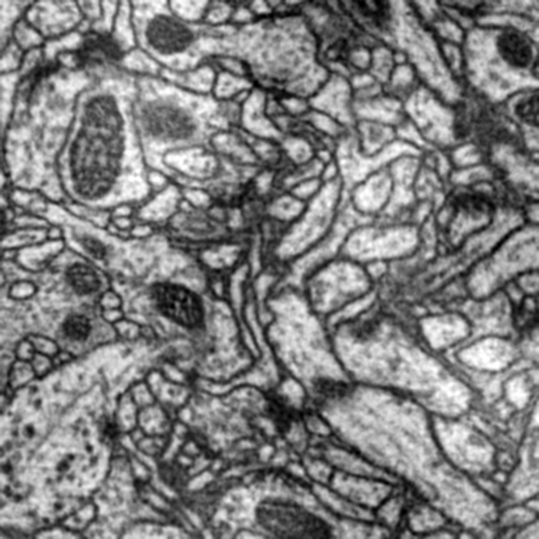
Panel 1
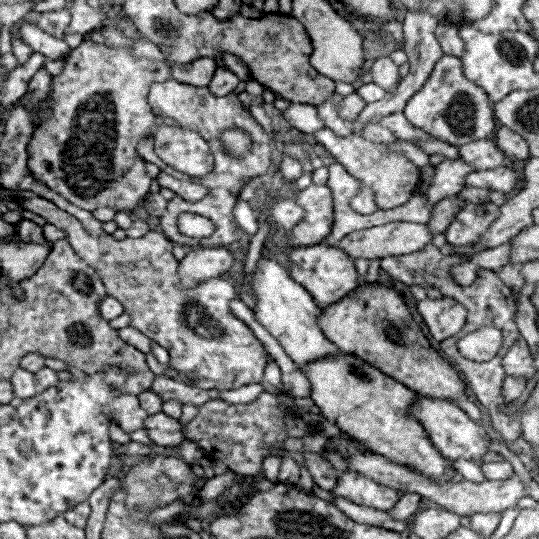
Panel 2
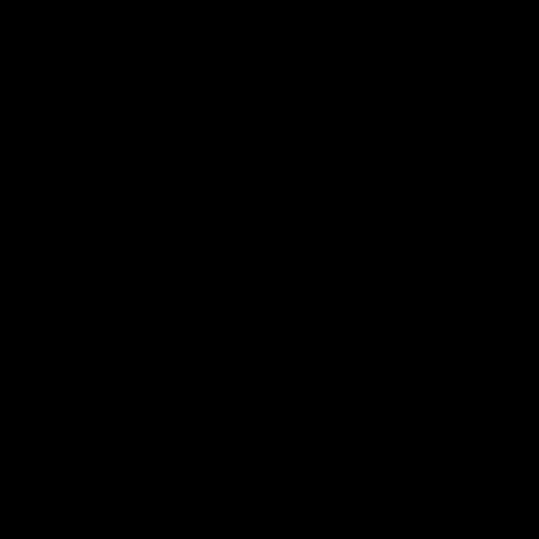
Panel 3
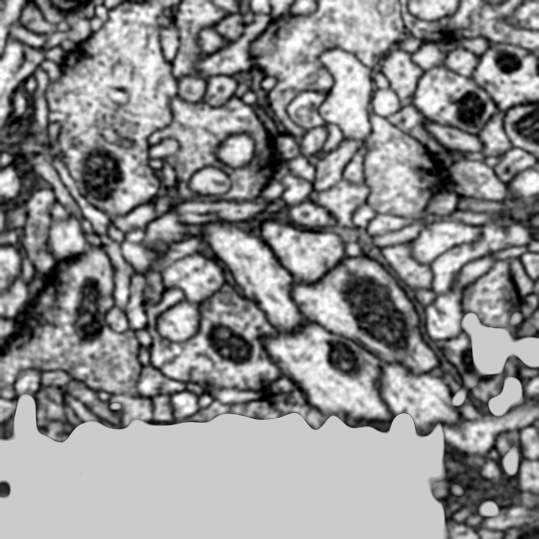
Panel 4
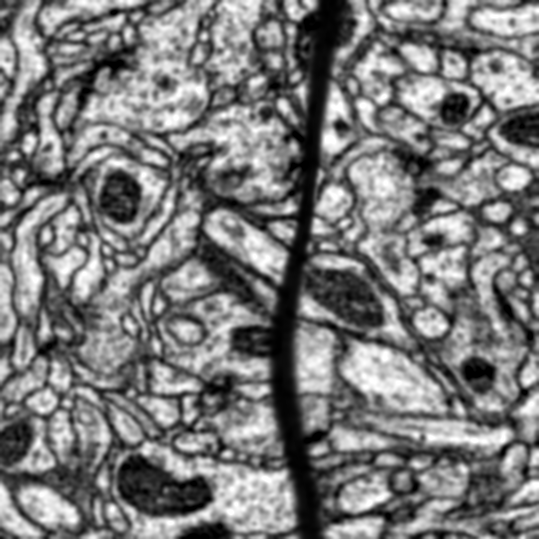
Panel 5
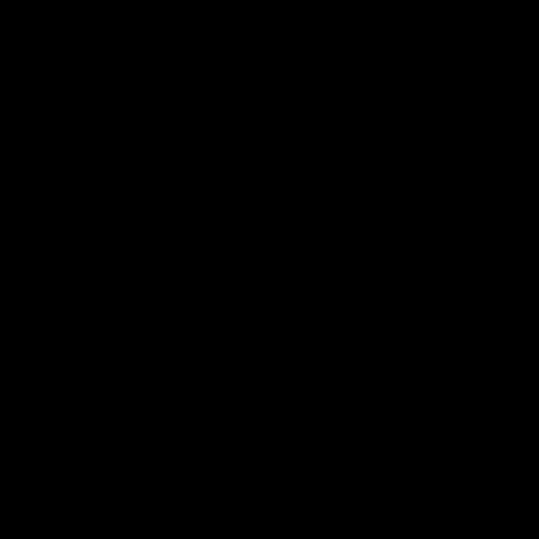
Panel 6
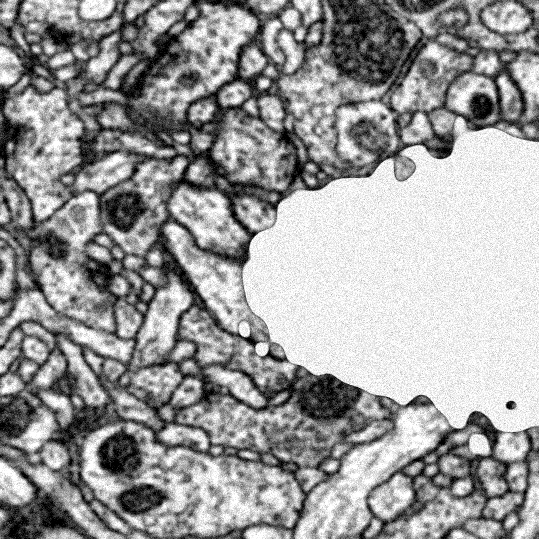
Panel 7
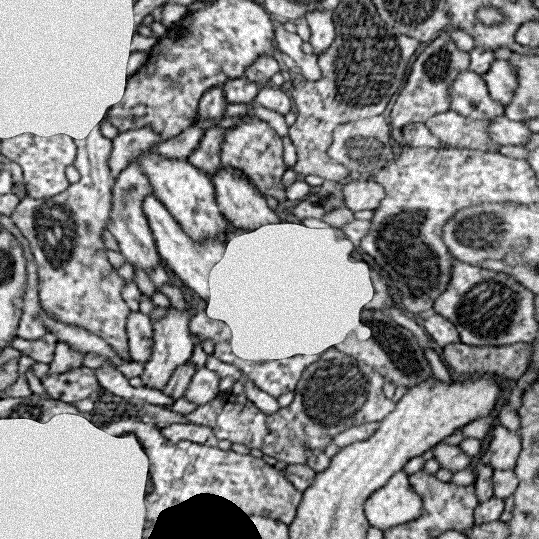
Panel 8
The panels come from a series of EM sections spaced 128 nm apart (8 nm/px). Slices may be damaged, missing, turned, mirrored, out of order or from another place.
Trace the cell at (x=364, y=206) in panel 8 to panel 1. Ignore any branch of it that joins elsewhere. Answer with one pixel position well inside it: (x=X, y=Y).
(x=320, y=216)

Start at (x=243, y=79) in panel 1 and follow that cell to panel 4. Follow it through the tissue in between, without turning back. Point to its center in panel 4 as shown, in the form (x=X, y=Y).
(x=220, y=88)

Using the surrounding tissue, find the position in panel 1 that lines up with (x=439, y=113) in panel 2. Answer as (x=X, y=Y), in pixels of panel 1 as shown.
(x=443, y=112)

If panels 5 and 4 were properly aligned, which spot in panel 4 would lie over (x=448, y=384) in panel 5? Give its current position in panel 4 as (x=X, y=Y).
(x=452, y=381)

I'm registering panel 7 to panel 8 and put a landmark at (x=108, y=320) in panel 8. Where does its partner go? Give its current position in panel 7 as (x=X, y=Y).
(x=104, y=314)

